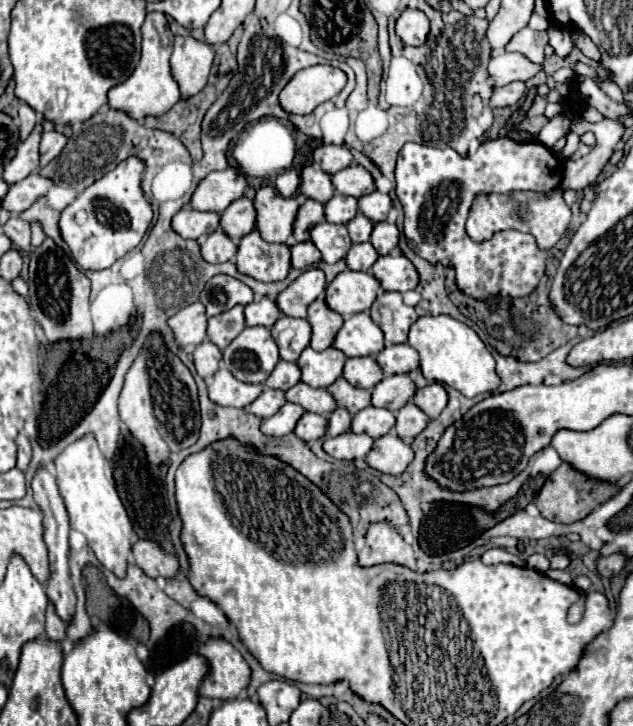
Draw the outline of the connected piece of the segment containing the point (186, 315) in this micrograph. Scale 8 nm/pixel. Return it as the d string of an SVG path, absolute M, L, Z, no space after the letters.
M194 302L180 312L176 312L170 320L168 326L174 332L176 344L184 352L192 352L204 338L206 338L206 314L204 314L204 304Z

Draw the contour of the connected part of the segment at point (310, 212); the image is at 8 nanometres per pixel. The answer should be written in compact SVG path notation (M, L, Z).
M302 200L296 220L294 220L294 238L298 242L306 242L310 238L310 230L312 226L316 226L318 222L324 220L324 206L318 204L316 200Z

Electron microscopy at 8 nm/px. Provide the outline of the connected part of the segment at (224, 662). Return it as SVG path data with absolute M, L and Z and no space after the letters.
M208 640L198 652L210 660L210 674L200 686L200 696L216 700L234 700L250 684L252 670L240 652L226 640Z

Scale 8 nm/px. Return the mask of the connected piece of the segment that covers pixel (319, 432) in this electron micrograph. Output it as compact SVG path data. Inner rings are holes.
M304 412L302 418L298 420L296 428L294 428L294 434L300 440L316 440L316 438L322 438L326 434L326 422L328 422L326 416Z

